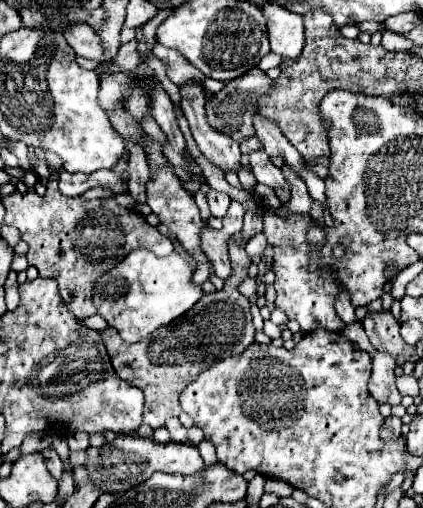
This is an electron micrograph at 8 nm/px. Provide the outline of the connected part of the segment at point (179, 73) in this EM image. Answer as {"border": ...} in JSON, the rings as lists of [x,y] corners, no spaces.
{"border":[[[157,44],[157,48],[153,48],[153,54],[165,64],[167,78],[171,82],[175,82],[177,86],[179,86],[181,80],[199,80],[199,82],[203,82],[205,76],[201,76],[201,72],[197,72],[191,64],[185,64],[185,60],[181,60],[179,52],[173,52],[173,50]]]}

